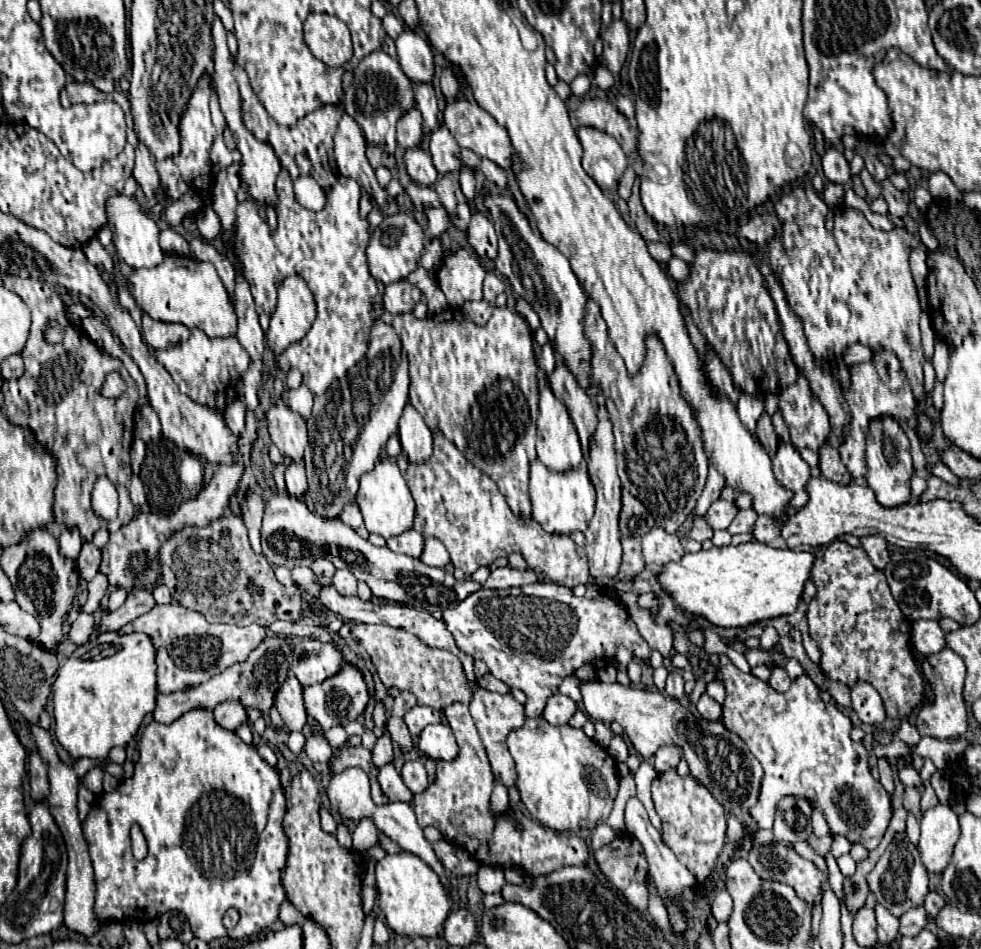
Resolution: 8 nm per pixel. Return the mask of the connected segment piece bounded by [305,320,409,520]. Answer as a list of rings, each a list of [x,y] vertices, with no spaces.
[[[375,320],[371,326],[369,350],[363,360],[325,392],[327,404],[321,406],[315,398],[313,414],[307,420],[311,452],[305,456],[305,468],[309,482],[307,498],[317,516],[329,520],[339,518],[343,506],[355,502],[361,474],[373,470],[387,438],[397,432],[397,422],[409,398],[407,366],[407,356],[399,338],[385,322]]]

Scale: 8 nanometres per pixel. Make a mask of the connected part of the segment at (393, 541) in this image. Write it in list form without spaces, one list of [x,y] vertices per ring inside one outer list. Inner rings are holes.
[[[407,530],[401,536],[389,538],[387,540],[387,548],[397,552],[397,554],[419,558],[421,552],[423,552],[423,536],[419,532],[415,532],[415,530]]]

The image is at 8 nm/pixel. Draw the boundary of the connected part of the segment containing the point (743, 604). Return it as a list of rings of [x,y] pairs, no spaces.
[[[753,540],[747,544],[739,544],[739,546],[723,546],[723,548],[713,546],[711,550],[699,550],[697,554],[685,554],[679,562],[667,564],[659,572],[659,582],[663,584],[663,588],[669,590],[669,594],[673,596],[673,600],[677,602],[681,610],[705,616],[715,626],[737,628],[737,626],[751,626],[763,620],[793,614],[797,610],[805,582],[809,580],[813,560],[815,556],[811,552],[779,550],[779,548]]]

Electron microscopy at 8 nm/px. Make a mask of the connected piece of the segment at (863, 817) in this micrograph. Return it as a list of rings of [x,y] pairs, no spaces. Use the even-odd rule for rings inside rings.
[[[721,654],[719,660],[725,678],[723,684],[727,690],[721,720],[731,732],[737,732],[749,744],[749,750],[753,752],[753,756],[757,756],[765,770],[761,796],[757,808],[753,808],[753,818],[757,820],[757,826],[771,828],[779,800],[785,796],[797,796],[807,800],[825,816],[831,834],[841,834],[851,842],[863,844],[867,850],[875,850],[891,820],[891,800],[881,782],[877,782],[869,772],[865,744],[851,740],[851,718],[835,704],[825,704],[819,696],[819,686],[807,674],[793,680],[787,692],[775,692],[767,682],[733,666],[733,662],[725,654]]]

